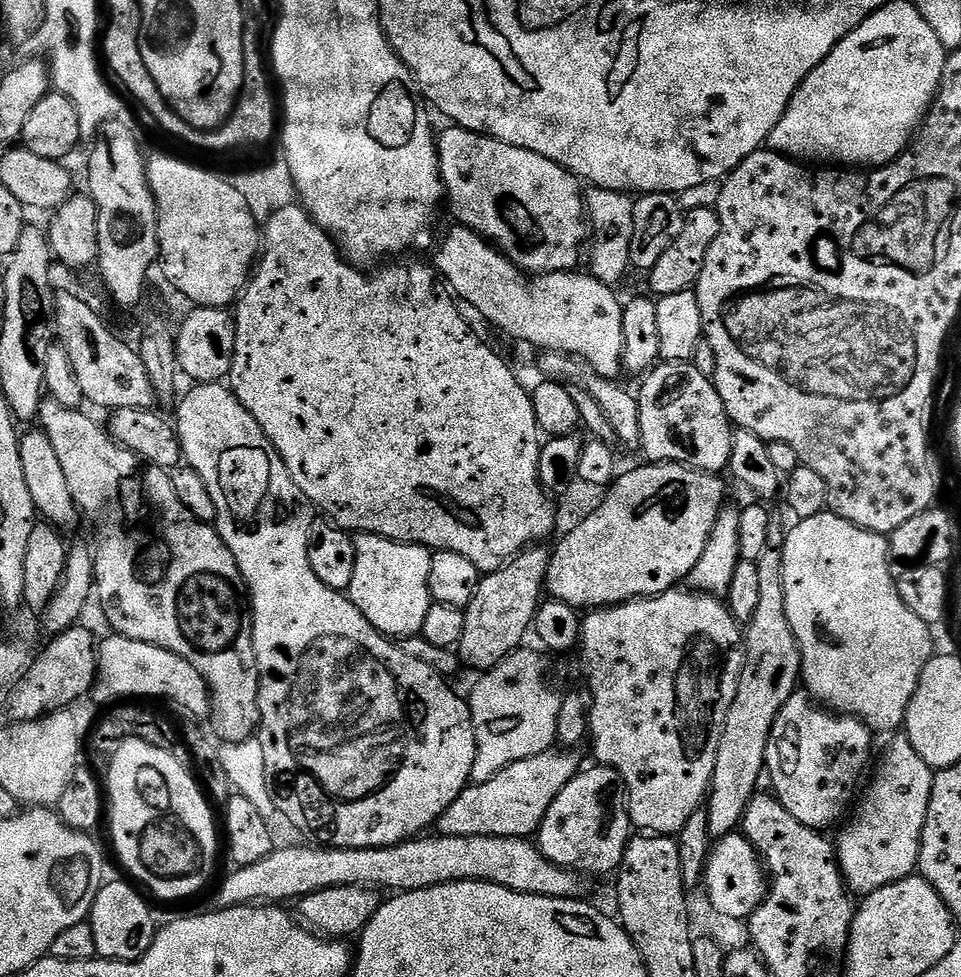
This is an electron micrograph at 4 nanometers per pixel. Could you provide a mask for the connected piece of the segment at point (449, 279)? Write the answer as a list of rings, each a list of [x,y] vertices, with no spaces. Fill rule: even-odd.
[[[455,227],[445,234],[444,241],[437,246],[434,268],[442,277],[443,283],[461,301],[464,299],[482,319],[496,324],[497,330],[505,332],[512,340],[533,344],[534,347],[540,348],[541,353],[562,352],[574,356],[589,364],[599,376],[604,376],[607,380],[617,379],[621,375],[619,372],[624,368],[624,304],[612,293],[615,291],[609,285],[603,284],[591,274],[579,276],[581,273],[576,270],[531,276],[523,268],[510,262],[499,248],[489,244],[483,236],[470,228]]]

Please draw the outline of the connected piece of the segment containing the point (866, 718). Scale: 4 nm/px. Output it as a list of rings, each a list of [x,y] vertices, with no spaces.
[[[831,510],[793,525],[787,529],[784,538],[782,582],[786,594],[786,618],[790,618],[796,645],[800,648],[803,687],[808,687],[805,688],[807,695],[825,709],[855,716],[873,733],[895,733],[904,723],[922,670],[934,655],[933,629],[902,602],[892,575],[885,537],[854,526]]]

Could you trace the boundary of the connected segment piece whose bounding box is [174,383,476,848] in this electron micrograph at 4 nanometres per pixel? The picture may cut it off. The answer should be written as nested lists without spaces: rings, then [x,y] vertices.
[[[223,383],[196,384],[188,393],[183,393],[174,420],[176,434],[180,439],[183,459],[206,482],[210,498],[214,498],[216,518],[214,527],[220,533],[225,546],[232,551],[238,562],[238,570],[244,583],[248,585],[248,595],[252,606],[252,633],[256,651],[256,669],[260,675],[258,702],[260,703],[260,726],[258,739],[262,754],[266,758],[266,790],[274,798],[274,806],[281,817],[285,816],[300,832],[309,832],[315,843],[330,848],[394,848],[397,844],[427,833],[440,819],[441,814],[462,794],[472,780],[472,767],[476,757],[476,731],[472,725],[472,709],[467,699],[459,700],[456,692],[447,684],[441,673],[435,672],[426,662],[410,658],[399,643],[393,642],[380,632],[354,606],[344,592],[336,592],[326,586],[314,574],[308,557],[308,527],[314,523],[308,517],[310,505],[298,490],[290,470],[282,462],[276,447],[266,438],[258,422],[242,406],[242,402],[232,393],[231,387]]]

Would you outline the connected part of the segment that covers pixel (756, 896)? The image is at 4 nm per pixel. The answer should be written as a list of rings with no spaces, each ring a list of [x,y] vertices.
[[[743,834],[721,836],[715,841],[708,864],[704,868],[702,888],[708,891],[708,900],[720,916],[728,920],[747,921],[768,893],[766,869],[755,848]]]

